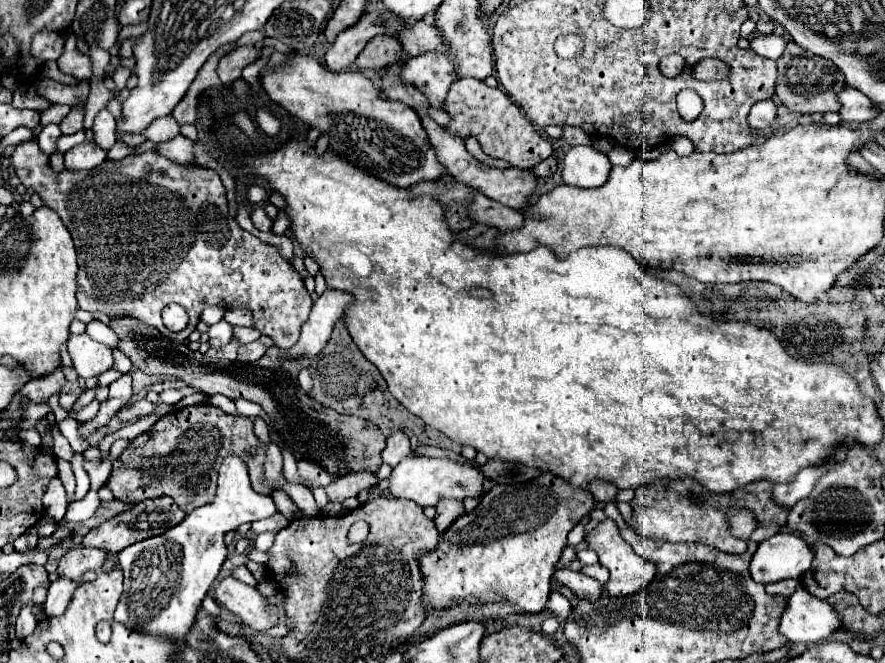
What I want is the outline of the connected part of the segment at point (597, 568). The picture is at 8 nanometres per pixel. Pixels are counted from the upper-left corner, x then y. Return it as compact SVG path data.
M596 562L596 564L590 564L590 566L584 566L582 572L584 572L586 576L590 576L590 578L596 578L602 586L604 586L606 580L608 580L608 570L606 570L604 566L600 566L598 562Z

